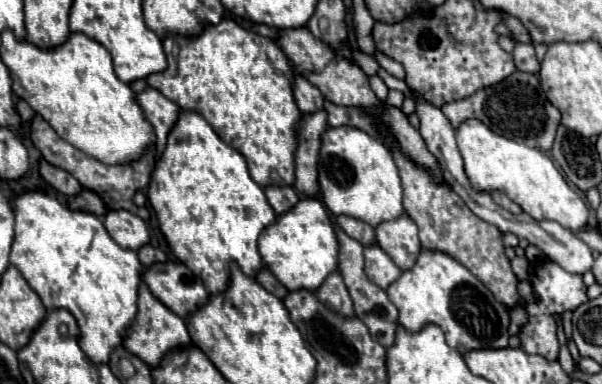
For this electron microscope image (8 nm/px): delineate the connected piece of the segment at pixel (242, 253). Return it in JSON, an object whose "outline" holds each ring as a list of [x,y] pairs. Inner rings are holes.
{"outline":[[[185,112],[185,118],[177,122],[177,130],[169,134],[167,148],[151,174],[149,202],[157,214],[159,228],[165,234],[171,250],[175,248],[173,254],[205,282],[205,288],[211,294],[221,294],[227,290],[231,262],[237,262],[241,270],[251,278],[255,278],[265,266],[257,250],[257,238],[267,226],[277,220],[277,214],[269,206],[263,188],[249,176],[245,158],[235,148],[225,144],[199,114]]]}

